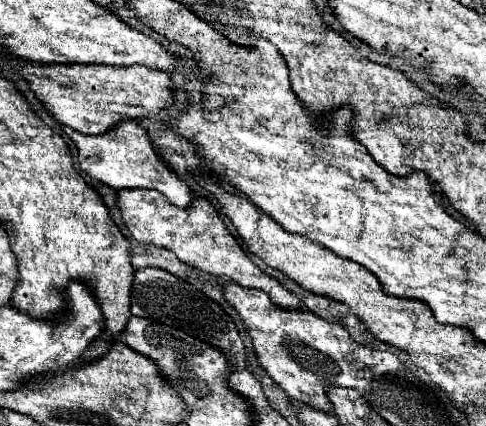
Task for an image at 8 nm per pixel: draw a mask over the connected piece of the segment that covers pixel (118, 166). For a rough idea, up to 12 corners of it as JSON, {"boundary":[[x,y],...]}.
{"boundary":[[136,122],[104,134],[64,132],[80,168],[120,188],[152,188],[174,206],[192,190]]}

